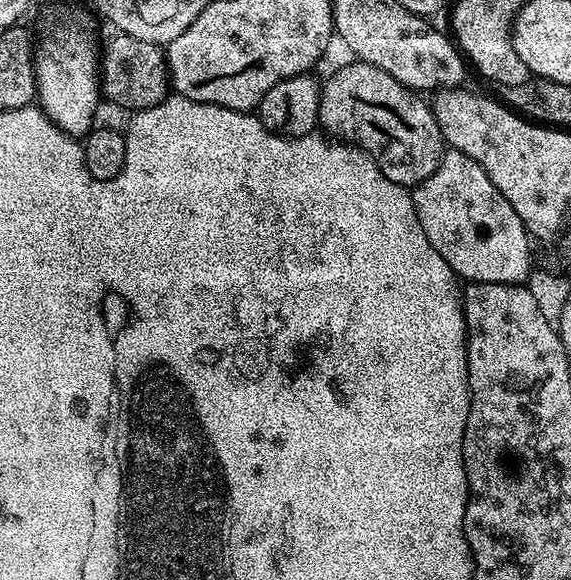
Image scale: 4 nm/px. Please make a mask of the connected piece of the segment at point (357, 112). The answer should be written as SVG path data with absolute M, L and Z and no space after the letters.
M357 60L340 67L321 88L318 125L331 139L364 151L388 180L407 188L420 185L436 172L444 143L440 124L427 99L422 99L425 97L388 76L384 68Z

